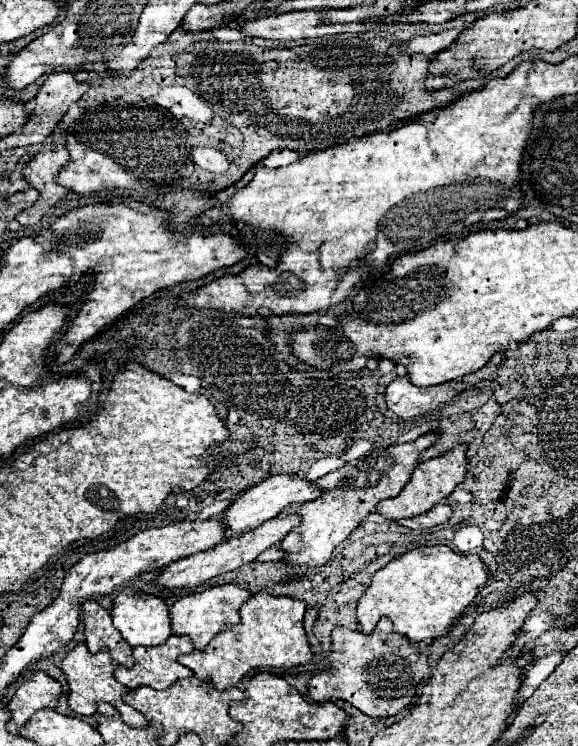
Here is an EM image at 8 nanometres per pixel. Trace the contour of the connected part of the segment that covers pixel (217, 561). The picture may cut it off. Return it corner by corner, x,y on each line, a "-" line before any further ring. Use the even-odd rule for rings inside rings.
280,515
280,517
274,517
270,519
268,523
262,523
260,527
236,537
236,539
230,539
230,541
222,541
220,545
208,549
208,551
202,551
202,553
196,553
196,555
190,555
186,559
180,559
164,569
160,569
160,575
156,577
156,587
162,587
162,589
184,589
184,587
198,587
202,583
206,583
208,579
216,577
216,575
224,575
228,571
234,571
238,569
240,565
244,563
252,563
262,551
274,547
276,543
280,543
296,525
300,523
300,517
298,515

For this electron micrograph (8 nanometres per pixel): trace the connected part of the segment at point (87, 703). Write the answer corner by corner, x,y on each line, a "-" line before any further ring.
86,645
74,647
74,649
66,655
66,659
62,661
62,671
64,671
66,681
68,681
68,705
70,705
70,709
72,709
74,713
78,713
78,715
92,717
92,715
98,713
98,711
96,711
98,703
100,703
100,701
106,701
106,703
110,703
114,709
118,709
118,713
122,715
122,721
124,721
126,725
136,727
136,729
148,727
150,723
148,723
138,711
134,711
130,705
124,703
124,695
128,693
128,689
114,679
114,669
116,669
116,665
114,665
114,661
112,661
112,657
110,657
110,653
108,653
106,649
100,649
96,655
90,655
88,649
86,649

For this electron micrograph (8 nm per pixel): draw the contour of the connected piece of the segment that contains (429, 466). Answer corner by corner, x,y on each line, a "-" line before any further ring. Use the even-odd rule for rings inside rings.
458,445
452,451
438,455
434,459
428,459
426,463
420,463
416,467
416,471
412,473
412,479
404,485
404,489
400,491
398,497
388,499
390,509
398,509
398,519
408,519
408,517
418,517
420,513
428,513
436,503
444,501
458,483
462,483
466,479
466,447

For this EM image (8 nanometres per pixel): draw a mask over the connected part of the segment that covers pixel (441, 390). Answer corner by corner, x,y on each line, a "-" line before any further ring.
496,355
486,367
484,373
476,373
476,377
462,377
458,381
434,385
434,387
416,387
410,383
410,379
396,377
388,387
386,387
386,405
392,413
396,413
402,419
412,419
418,415
426,415
428,411
434,411
442,407
444,403
452,401
458,393
464,389
480,383
482,379
488,379
490,373
500,365
502,355

